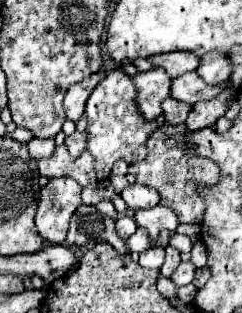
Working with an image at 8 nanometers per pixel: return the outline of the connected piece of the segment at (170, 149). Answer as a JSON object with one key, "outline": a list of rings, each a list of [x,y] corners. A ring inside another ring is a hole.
{"outline":[[[162,124],[156,132],[150,134],[150,140],[146,140],[146,148],[148,148],[148,156],[142,162],[134,162],[130,164],[128,172],[136,176],[136,180],[140,184],[152,186],[160,192],[160,204],[174,208],[174,212],[178,212],[180,222],[202,222],[204,216],[204,196],[200,190],[204,188],[214,188],[222,174],[218,164],[214,164],[212,160],[196,154],[190,144],[188,144],[188,136],[192,132],[184,128],[184,124],[180,126],[172,126],[172,124]]]}

